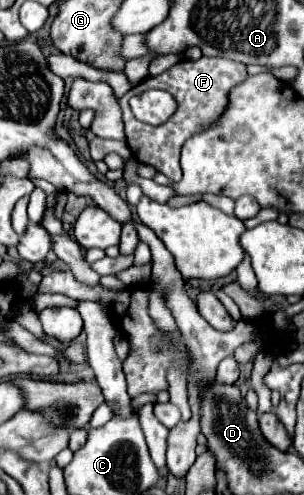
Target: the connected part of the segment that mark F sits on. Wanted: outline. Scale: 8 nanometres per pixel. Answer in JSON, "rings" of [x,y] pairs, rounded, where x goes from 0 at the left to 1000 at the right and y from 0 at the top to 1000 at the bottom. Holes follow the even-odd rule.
{"rings":[[[661,115],[655,123],[595,123],[576,135],[563,135],[556,143],[543,143],[516,156],[484,156],[457,172],[444,172],[398,200],[418,293],[438,309],[438,317],[457,329],[503,333],[523,349],[549,354],[556,362],[589,366],[595,362],[589,309],[595,309],[602,289],[622,277],[635,277],[641,269],[661,269],[668,261],[688,261],[694,253],[707,253],[727,240],[727,232],[747,220],[753,184],[766,176],[780,176],[786,168],[799,168],[806,160],[813,160],[813,135],[799,127],[747,123],[747,119],[720,119],[720,115]],[[484,180],[543,180],[543,184],[563,184],[569,196],[582,200],[589,220],[576,224],[576,232],[549,248],[497,257],[497,253],[464,248],[438,236],[438,228],[424,220],[424,196],[457,192],[457,184],[484,184]]]}

